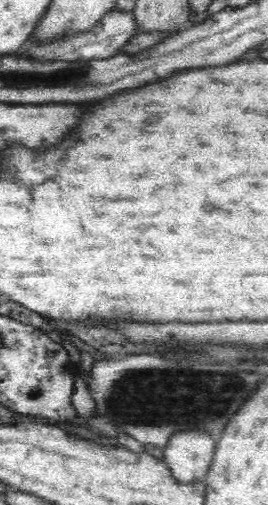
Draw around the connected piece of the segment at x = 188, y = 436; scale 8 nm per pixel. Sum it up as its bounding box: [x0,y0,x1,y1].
[162,431,216,482]

